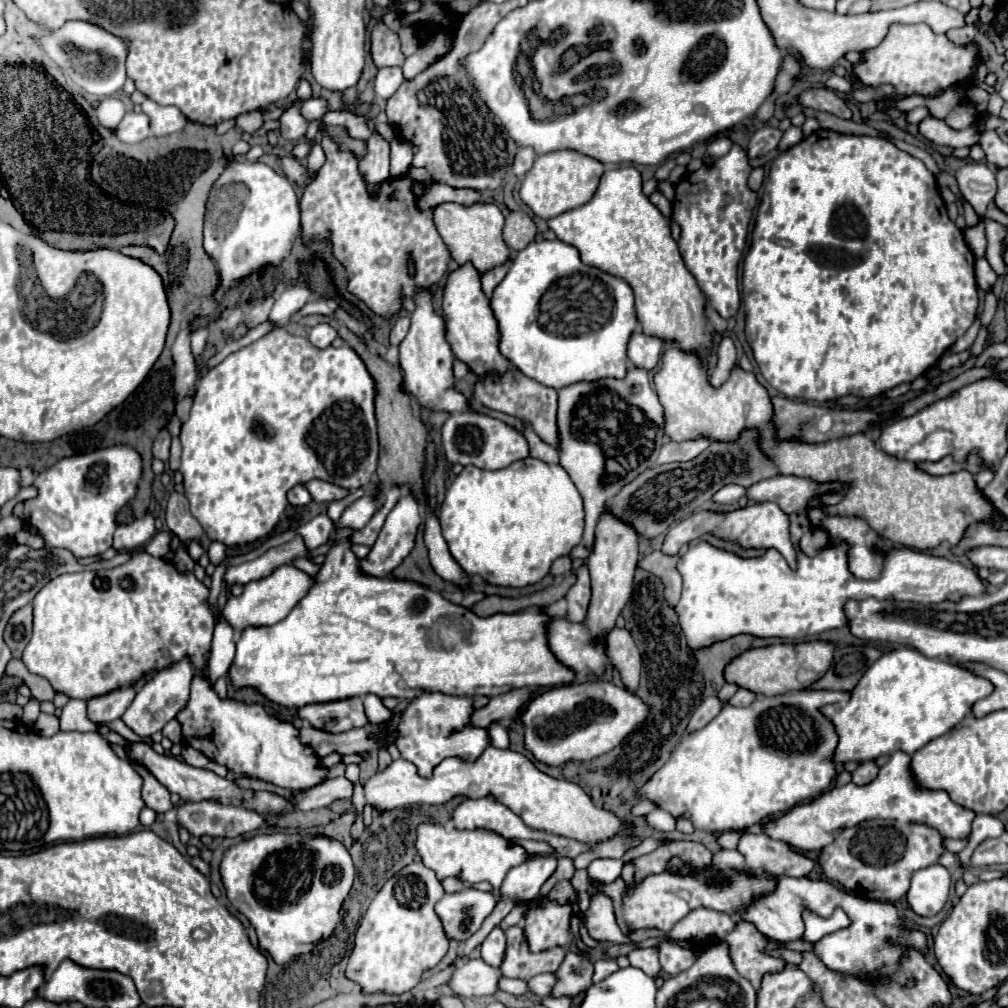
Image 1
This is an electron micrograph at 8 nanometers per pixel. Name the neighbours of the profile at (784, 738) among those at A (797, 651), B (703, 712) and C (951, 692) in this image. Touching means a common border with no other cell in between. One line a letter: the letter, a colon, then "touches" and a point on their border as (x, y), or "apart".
A: touches (781, 693)
B: touches (708, 722)
C: touches (837, 738)

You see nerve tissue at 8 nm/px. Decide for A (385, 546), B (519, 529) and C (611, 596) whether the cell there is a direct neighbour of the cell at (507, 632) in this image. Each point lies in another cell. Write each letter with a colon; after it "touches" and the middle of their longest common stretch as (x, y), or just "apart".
A: touches (370, 575)
B: apart
C: touches (554, 653)

